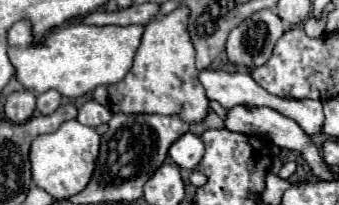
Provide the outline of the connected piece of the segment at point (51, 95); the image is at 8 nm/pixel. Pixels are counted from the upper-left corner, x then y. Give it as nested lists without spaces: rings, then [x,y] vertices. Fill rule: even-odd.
[[[55,89],[37,95],[37,109],[39,109],[41,115],[53,113],[59,105],[61,105],[61,93],[57,93]]]

